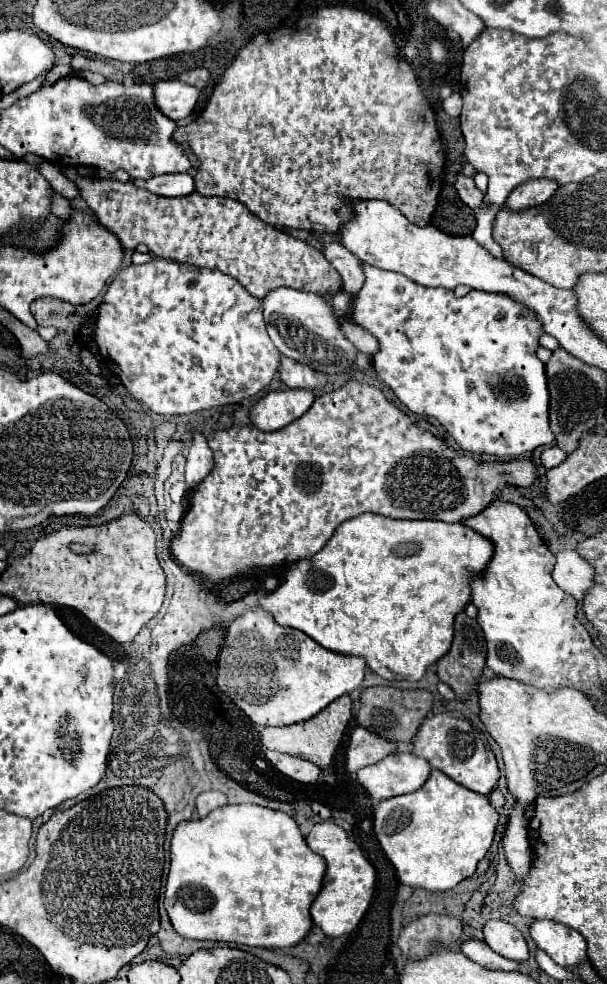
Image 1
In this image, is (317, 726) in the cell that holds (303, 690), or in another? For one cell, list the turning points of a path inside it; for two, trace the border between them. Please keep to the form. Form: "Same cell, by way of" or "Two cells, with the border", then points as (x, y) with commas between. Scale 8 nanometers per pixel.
Two cells, with the border (261, 730), (266, 727), (285, 727), (309, 721), (312, 717), (317, 716), (318, 713), (321, 713), (322, 709), (333, 704), (335, 700), (349, 695)

